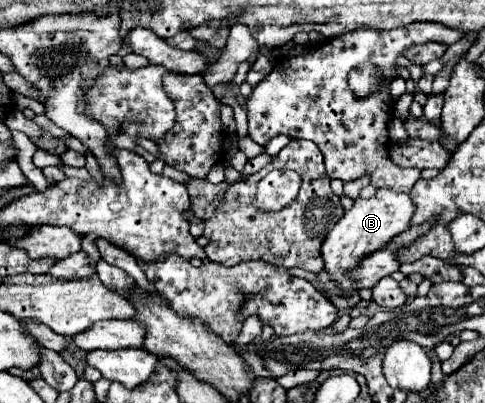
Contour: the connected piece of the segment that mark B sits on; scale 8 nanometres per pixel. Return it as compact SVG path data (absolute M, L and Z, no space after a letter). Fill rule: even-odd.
M381 187L377 189L373 199L355 199L353 207L339 219L333 231L329 231L321 247L321 255L325 259L325 271L329 271L333 281L337 281L337 285L345 291L345 297L355 293L351 289L351 279L345 277L345 271L353 269L371 251L385 247L385 243L389 243L389 239L393 239L401 231L407 231L413 213L415 213L415 203L411 199L411 193L399 193L389 187Z

